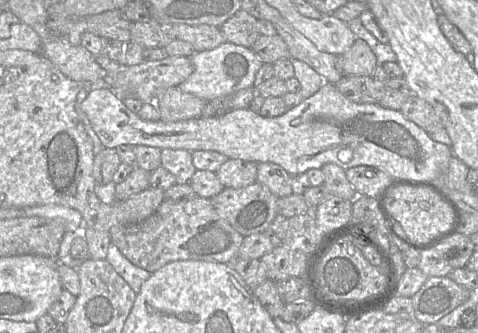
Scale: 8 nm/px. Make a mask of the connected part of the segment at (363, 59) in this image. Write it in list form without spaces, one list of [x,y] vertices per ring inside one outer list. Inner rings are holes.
[[[357,38],[344,53],[336,56],[336,67],[342,76],[371,76],[377,66],[377,58],[370,46]]]

